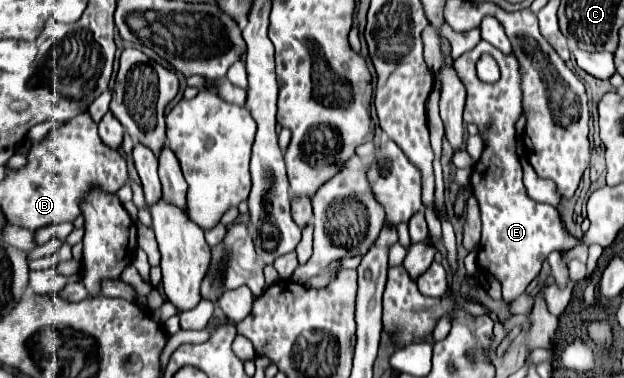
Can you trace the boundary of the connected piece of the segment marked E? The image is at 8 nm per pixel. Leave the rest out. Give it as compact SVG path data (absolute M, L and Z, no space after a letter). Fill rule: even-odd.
M482 40L476 48L454 60L454 70L466 86L464 122L474 122L480 128L480 136L486 144L480 160L472 172L472 190L478 198L482 212L482 240L478 250L478 264L482 270L498 276L502 284L504 302L514 302L528 284L538 276L542 262L552 250L574 248L578 240L568 236L558 210L550 204L540 204L526 194L522 184L522 168L516 156L516 130L514 124L522 114L522 74L514 54L502 54L490 42ZM482 54L492 54L500 66L500 80L496 84L484 84L476 76L476 60Z

